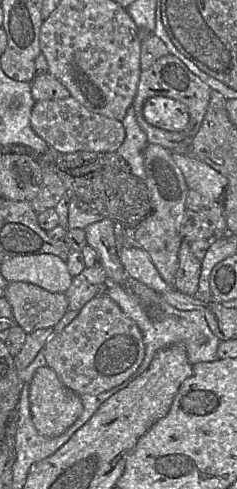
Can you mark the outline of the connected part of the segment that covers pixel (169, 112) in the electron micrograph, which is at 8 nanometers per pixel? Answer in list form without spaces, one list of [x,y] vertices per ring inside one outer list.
[[[164,96],[149,98],[144,104],[143,114],[151,125],[172,132],[184,130],[189,123],[186,106]]]

